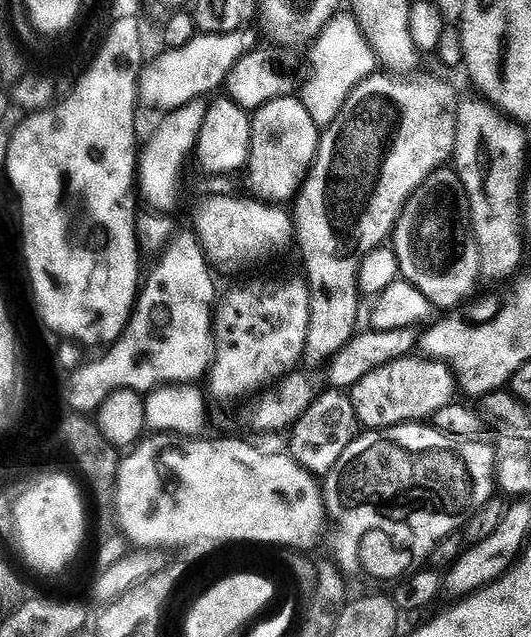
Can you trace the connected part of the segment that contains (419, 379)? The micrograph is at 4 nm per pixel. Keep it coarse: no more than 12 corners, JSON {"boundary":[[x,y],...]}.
{"boundary":[[438,361],[391,362],[350,392],[367,429],[430,420],[454,404]]}

